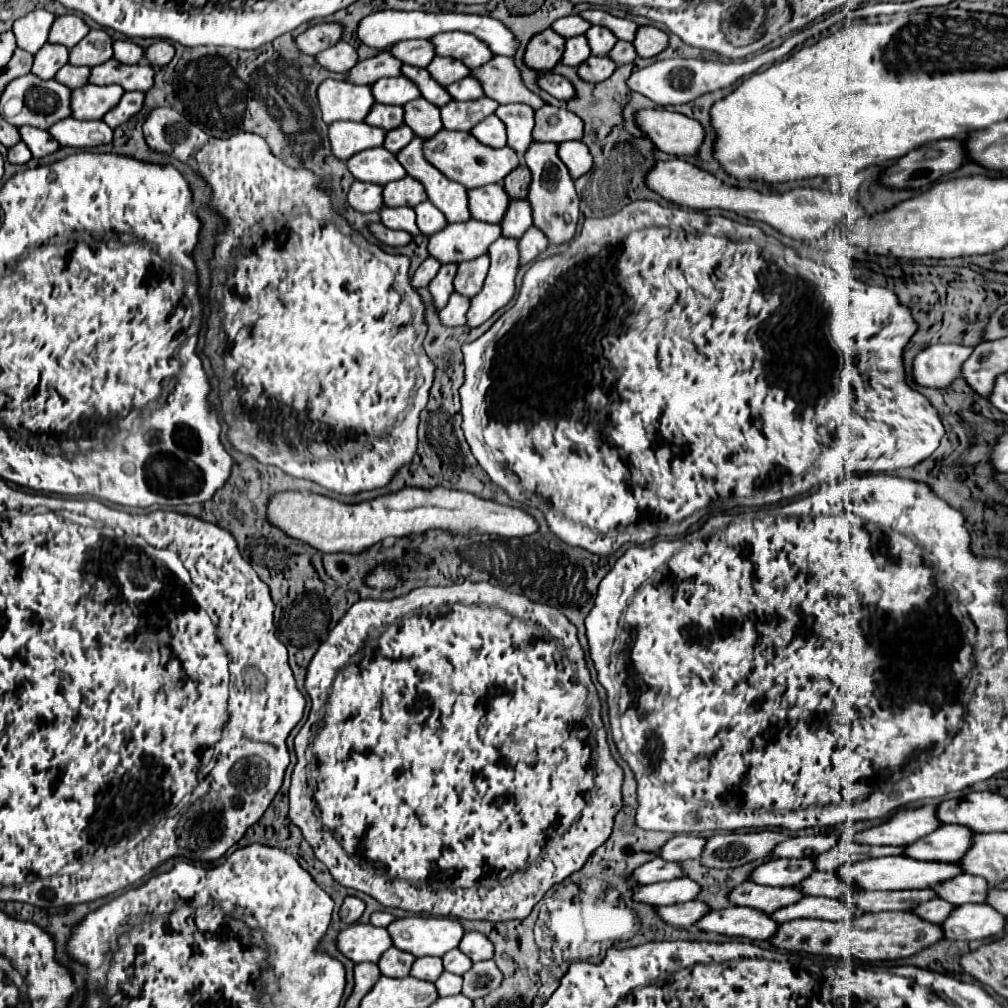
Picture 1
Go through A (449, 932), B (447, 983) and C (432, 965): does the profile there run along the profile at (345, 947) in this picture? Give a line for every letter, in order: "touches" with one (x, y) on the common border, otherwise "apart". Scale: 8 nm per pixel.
A: touches (388, 936)
B: apart
C: apart

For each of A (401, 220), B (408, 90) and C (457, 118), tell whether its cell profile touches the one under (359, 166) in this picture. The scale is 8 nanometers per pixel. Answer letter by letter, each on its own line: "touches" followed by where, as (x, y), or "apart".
A: apart
B: apart
C: apart

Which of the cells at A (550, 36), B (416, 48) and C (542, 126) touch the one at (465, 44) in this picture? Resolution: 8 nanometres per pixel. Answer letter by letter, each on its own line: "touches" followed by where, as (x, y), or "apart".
A: apart
B: touches (432, 47)
C: apart

